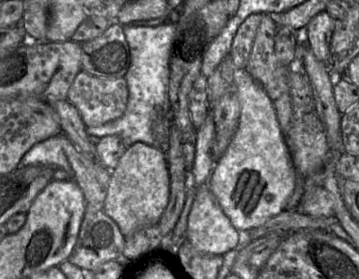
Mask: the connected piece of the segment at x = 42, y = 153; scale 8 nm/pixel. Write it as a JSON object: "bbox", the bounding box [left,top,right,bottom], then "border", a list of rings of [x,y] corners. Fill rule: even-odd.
{"bbox":[20,134,73,180],"border":[[[61,134],[35,144],[20,161],[20,166],[48,165],[55,167],[54,180],[73,179],[67,156],[63,150]]]}

